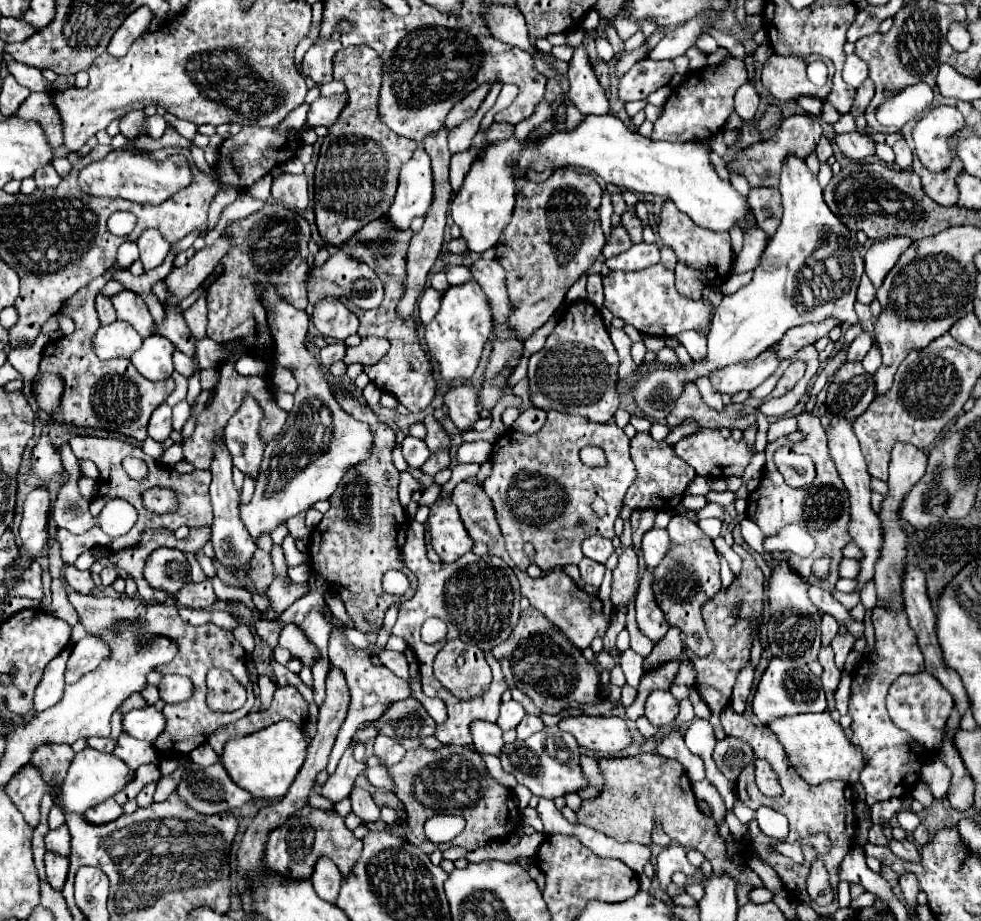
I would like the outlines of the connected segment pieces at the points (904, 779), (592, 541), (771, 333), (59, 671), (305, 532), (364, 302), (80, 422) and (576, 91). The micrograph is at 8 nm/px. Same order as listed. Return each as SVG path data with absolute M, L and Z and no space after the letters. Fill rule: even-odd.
M873 608L871 622L875 628L875 658L855 666L849 700L849 716L853 718L851 742L859 746L867 758L867 766L861 772L861 784L865 786L865 802L869 806L893 796L907 796L921 778L921 766L933 758L931 750L927 750L923 744L917 744L917 740L891 722L885 708L887 690L901 674L917 674L925 670L917 636L913 636L913 630L909 628L905 610L887 612L883 608ZM901 784L903 788L899 788Z
M591 536L591 538L587 538L587 540L583 542L583 554L585 554L587 558L595 560L595 562L601 562L601 564L609 558L609 554L611 554L613 550L615 550L615 548L613 548L611 540L607 540L607 538L603 538L603 536Z
M799 156L785 158L785 164L781 168L779 192L783 196L783 220L781 220L775 236L767 244L759 264L755 266L753 280L747 286L743 286L741 290L737 290L735 294L725 296L723 302L719 304L719 308L715 310L709 340L707 340L705 360L693 362L691 366L681 366L681 368L647 368L645 374L635 380L633 398L645 418L651 418L657 422L665 420L665 416L675 408L675 402L687 384L693 384L699 378L709 378L713 372L717 372L729 364L749 362L749 360L757 358L771 344L779 342L781 336L789 328L803 326L809 322L821 322L831 316L841 322L847 322L847 324L859 324L853 304L855 304L857 286L865 272L865 266L863 266L863 258L857 250L855 236L825 206L823 190L821 190L817 178L809 172L803 158L799 158Z
M69 640L69 644L47 664L45 668L45 674L43 674L43 680L39 682L37 686L37 692L35 692L35 710L45 710L51 706L51 702L55 704L55 700L59 700L63 696L63 688L65 688L65 680L63 680L63 674L65 674L65 666L67 666L67 658L71 654L71 648L73 648L73 640Z
M301 512L301 516L293 516L293 520L287 520L287 528L293 538L309 538L309 528L305 526L305 512Z
M343 252L331 254L329 260L321 268L319 266L309 266L305 284L307 284L309 304L313 304L313 306L315 306L317 300L333 296L333 298L347 298L355 306L371 310L371 308L377 308L381 304L381 300L383 300L383 284L377 278L377 274L369 266L365 266L363 262L351 258L351 256L343 254Z
M117 264L109 268L103 276L91 280L85 286L85 292L81 288L63 304L61 314L69 316L75 322L77 330L71 336L53 340L43 348L39 374L45 374L45 372L57 374L63 380L63 388L65 388L65 392L61 394L61 412L57 412L57 416L49 416L49 424L101 428L109 432L121 432L135 440L145 440L149 416L159 404L167 400L167 396L175 388L175 382L173 378L151 382L143 378L129 360L123 360L123 358L99 360L97 354L93 352L91 340L95 336L95 330L99 328L99 318L95 312L95 296L107 284L107 280L113 276L115 270L119 270Z
M585 46L575 48L575 56L569 62L569 102L575 104L583 114L607 114L609 102L593 74L587 60Z

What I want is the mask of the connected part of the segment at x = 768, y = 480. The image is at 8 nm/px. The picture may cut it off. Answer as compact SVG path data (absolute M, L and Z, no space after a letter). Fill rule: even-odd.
M815 412L799 414L797 416L797 428L803 432L803 440L801 442L790 445L791 440L779 438L775 442L767 444L767 450L765 450L767 464L763 468L759 486L747 498L747 516L765 532L765 536L777 534L787 524L799 524L799 526L807 528L807 532L817 542L817 550L809 558L791 556L791 564L801 576L805 576L809 580L809 584L819 584L823 590L833 592L835 590L835 582L839 580L839 562L843 560L843 548L851 542L849 540L849 492L845 492L845 484L843 484L841 476L837 474L835 464L831 462L831 458L827 454L827 436L825 436L825 430L821 426L819 414L815 414ZM789 445L794 447L794 451L798 454L811 456L811 460L815 462L817 478L805 488L789 488L785 484L782 474L775 468L773 461L775 451L780 446ZM823 554L831 556L831 576L827 580L815 580L811 576L811 564L817 558L821 558Z

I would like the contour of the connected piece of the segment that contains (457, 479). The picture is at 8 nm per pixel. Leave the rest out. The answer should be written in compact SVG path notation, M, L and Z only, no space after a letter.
M471 463L471 464L464 464L464 465L457 465L452 469L452 475L450 480L442 486L442 492L440 497L450 497L453 489L457 484L463 482L470 476L476 476L477 472L480 469L480 464Z

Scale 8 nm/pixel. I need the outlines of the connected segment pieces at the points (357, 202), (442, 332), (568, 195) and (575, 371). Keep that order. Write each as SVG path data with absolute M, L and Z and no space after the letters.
M349 46L347 50L341 50L333 60L333 76L345 82L351 100L349 106L343 110L341 120L337 120L329 128L329 136L323 138L317 170L315 170L315 216L317 216L317 228L325 238L327 246L343 244L347 238L353 236L353 232L357 232L367 222L373 222L375 218L383 216L389 210L389 204L393 202L393 196L397 192L399 168L417 146L413 140L401 138L395 132L391 132L379 120L377 98L381 90L381 58L373 48Z
M469 280L461 286L451 286L443 298L441 298L441 310L437 316L427 324L425 340L433 354L433 358L439 362L441 376L451 386L457 382L471 380L471 376L477 370L481 352L485 342L489 340L493 332L493 318L491 308L487 304L487 298L481 290L481 286L475 280Z
M557 168L549 180L537 184L527 180L517 196L515 196L515 210L509 226L503 230L503 236L499 238L495 252L497 262L503 266L507 274L507 286L509 286L509 298L517 306L515 312L509 316L511 328L517 332L521 340L525 340L529 334L533 334L537 328L541 328L551 314L561 306L561 302L567 296L567 290L593 266L593 262L599 258L601 248L605 246L605 236L601 230L599 220L599 202L601 202L601 186L597 180L589 174L577 172L573 168Z
M575 302L549 334L543 350L529 358L531 404L541 410L579 414L599 424L609 422L619 408L617 366L617 350L599 310L589 302Z

